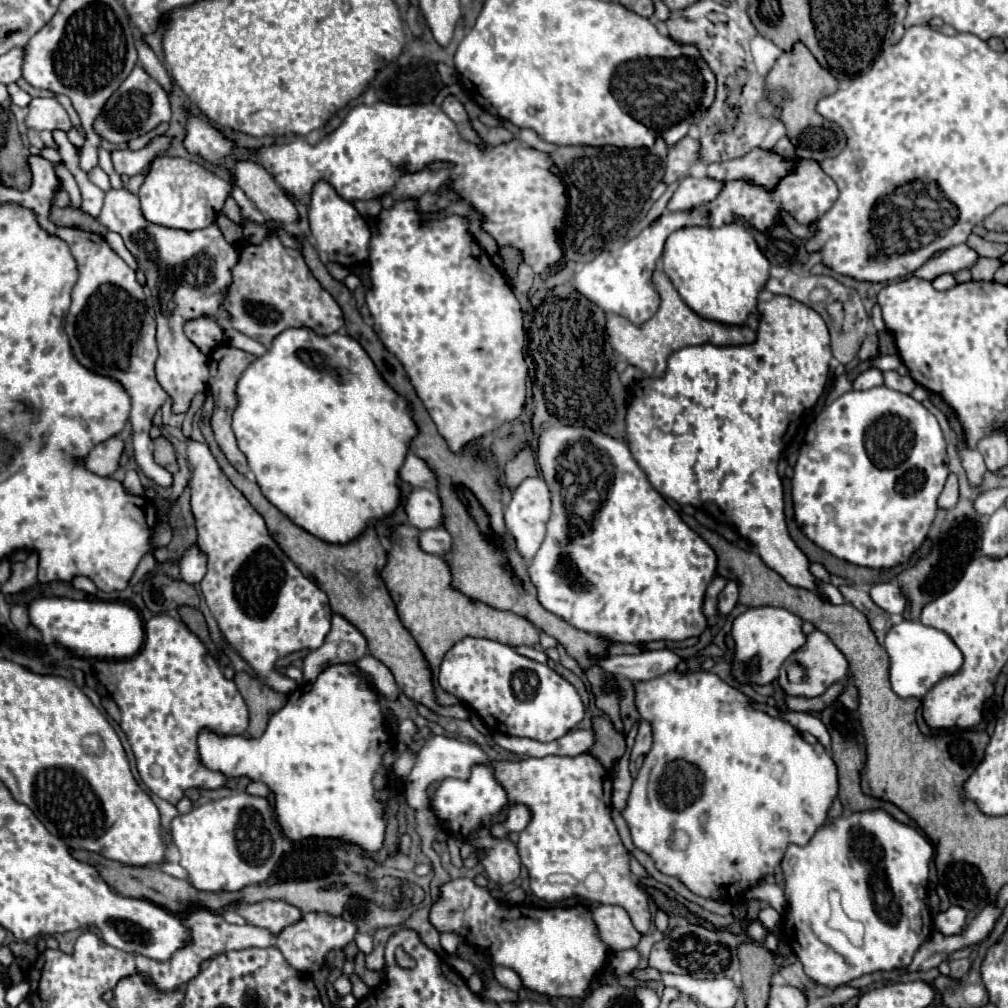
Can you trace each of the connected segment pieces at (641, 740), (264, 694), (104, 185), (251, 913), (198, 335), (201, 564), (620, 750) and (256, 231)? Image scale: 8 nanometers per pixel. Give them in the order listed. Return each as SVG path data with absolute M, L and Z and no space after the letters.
M640 722L638 736L636 736L636 742L632 746L632 758L646 754L650 750L650 746L652 746L652 728L648 722Z
M238 672L234 676L234 682L240 694L244 696L248 712L250 712L250 726L246 730L246 736L260 738L268 726L270 716L286 704L288 696L270 690L262 680L250 678L246 672Z
M96 166L96 168L92 168L92 170L88 172L88 180L94 182L94 184L96 184L98 188L102 188L104 192L110 190L110 178L108 178L108 174L106 174L100 166Z
M256 902L238 906L238 914L246 924L266 928L272 934L280 934L284 928L302 920L302 910L288 902Z
M198 316L184 324L184 334L200 348L200 352L210 354L224 340L224 328L212 316Z
M192 544L190 548L186 548L178 564L180 564L180 576L188 584L198 584L204 578L206 556L204 556L204 552L200 552L198 544Z
M592 718L592 732L594 732L594 744L588 750L592 756L604 764L606 770L612 770L614 764L622 758L626 752L624 736L614 730L612 724L608 724L604 718Z
M242 222L242 226L244 226L244 238L252 244L260 244L264 240L266 232L270 232L268 226L260 226L254 222Z

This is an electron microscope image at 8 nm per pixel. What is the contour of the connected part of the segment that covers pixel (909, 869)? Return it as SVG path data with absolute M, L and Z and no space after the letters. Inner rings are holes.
M862 810L850 812L834 820L826 820L806 846L790 844L780 862L784 874L784 898L788 908L784 912L784 930L786 938L804 964L804 972L810 980L834 990L860 978L864 974L906 968L912 962L914 952L932 932L932 916L926 906L926 886L928 886L928 868L932 860L932 844L912 826L906 826L892 818L884 810ZM846 886L846 914L852 920L864 924L864 944L854 946L842 932L828 926L830 890Z

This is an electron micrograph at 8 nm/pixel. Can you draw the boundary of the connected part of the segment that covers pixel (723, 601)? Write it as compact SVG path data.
M734 580L728 582L728 586L722 590L720 594L720 600L718 600L718 612L724 616L724 614L730 614L732 608L736 606L736 600L738 600L738 584Z

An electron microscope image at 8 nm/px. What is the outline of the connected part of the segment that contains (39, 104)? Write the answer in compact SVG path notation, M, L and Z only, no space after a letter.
M34 98L28 108L24 124L36 132L40 130L64 130L72 128L68 112L54 98Z

